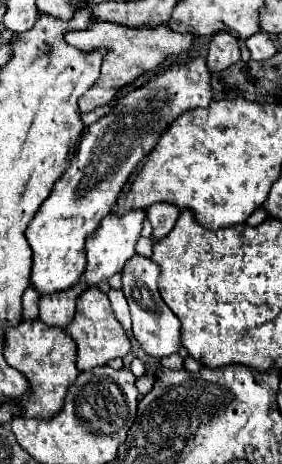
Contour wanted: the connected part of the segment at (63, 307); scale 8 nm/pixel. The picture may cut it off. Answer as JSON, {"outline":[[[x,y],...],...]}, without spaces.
{"outline":[[[83,278],[71,286],[65,292],[55,294],[43,294],[39,302],[39,318],[49,326],[65,328],[71,322],[71,316],[75,314],[75,300],[81,292],[85,292],[91,284],[87,284]]]}

